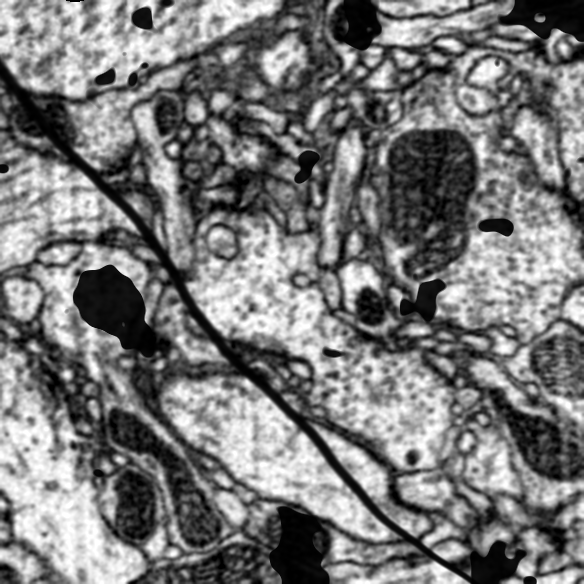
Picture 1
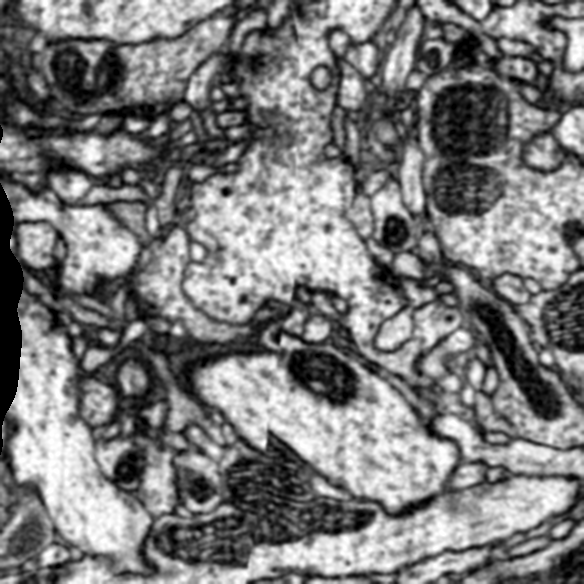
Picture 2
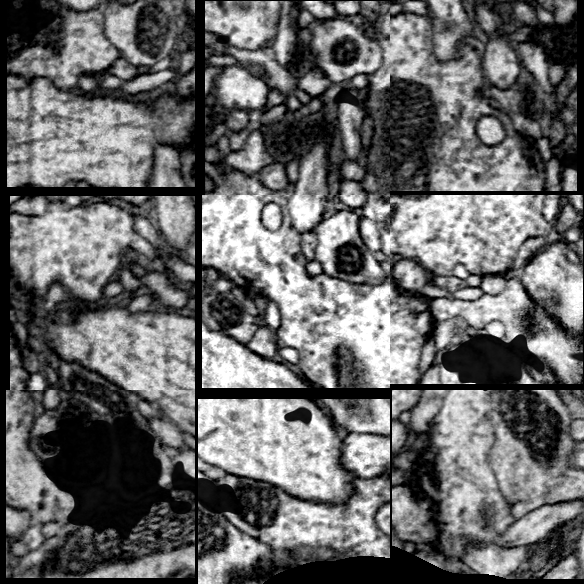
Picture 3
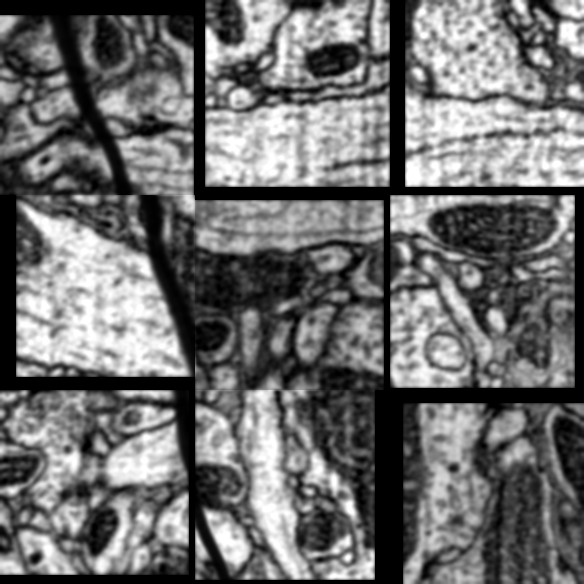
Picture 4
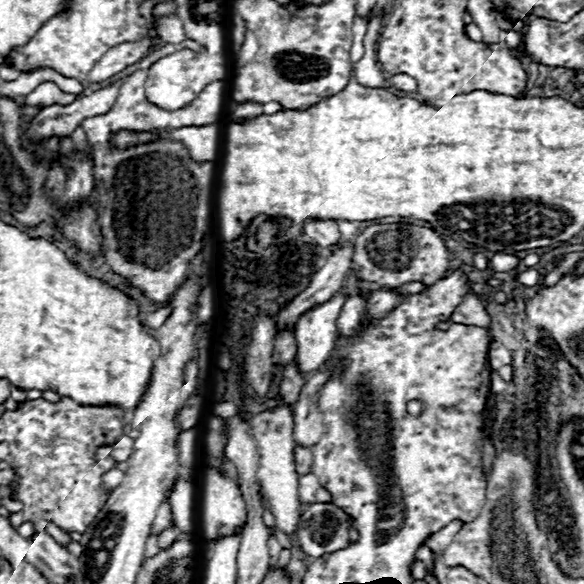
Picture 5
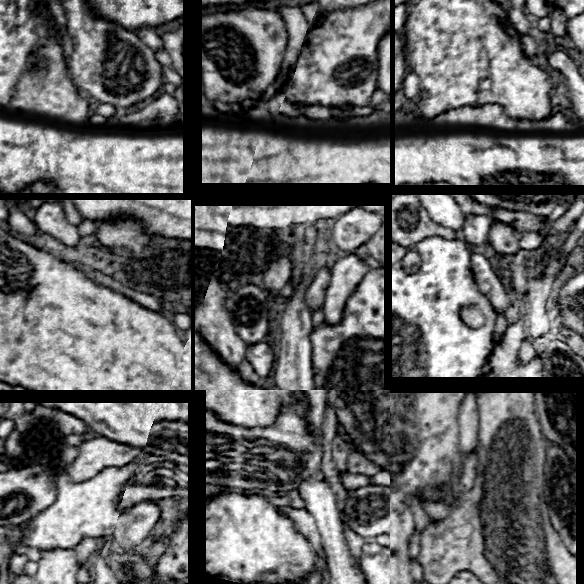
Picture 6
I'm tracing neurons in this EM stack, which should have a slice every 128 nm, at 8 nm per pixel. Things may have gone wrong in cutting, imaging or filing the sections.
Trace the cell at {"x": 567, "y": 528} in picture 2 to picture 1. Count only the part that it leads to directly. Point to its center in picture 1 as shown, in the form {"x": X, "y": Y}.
{"x": 556, "y": 561}

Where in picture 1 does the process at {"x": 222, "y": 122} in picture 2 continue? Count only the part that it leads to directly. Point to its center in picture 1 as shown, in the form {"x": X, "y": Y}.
{"x": 192, "y": 171}

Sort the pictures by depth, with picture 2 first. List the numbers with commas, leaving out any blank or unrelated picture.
2, 1, 3, 6, 4, 5

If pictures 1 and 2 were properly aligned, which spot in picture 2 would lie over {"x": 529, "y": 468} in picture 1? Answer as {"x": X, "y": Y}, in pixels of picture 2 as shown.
{"x": 536, "y": 422}

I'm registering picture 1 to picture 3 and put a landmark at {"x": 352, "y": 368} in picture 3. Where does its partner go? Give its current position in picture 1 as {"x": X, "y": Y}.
{"x": 380, "y": 423}

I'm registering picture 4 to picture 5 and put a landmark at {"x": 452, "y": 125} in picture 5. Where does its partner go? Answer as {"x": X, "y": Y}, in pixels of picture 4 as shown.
{"x": 468, "y": 127}

